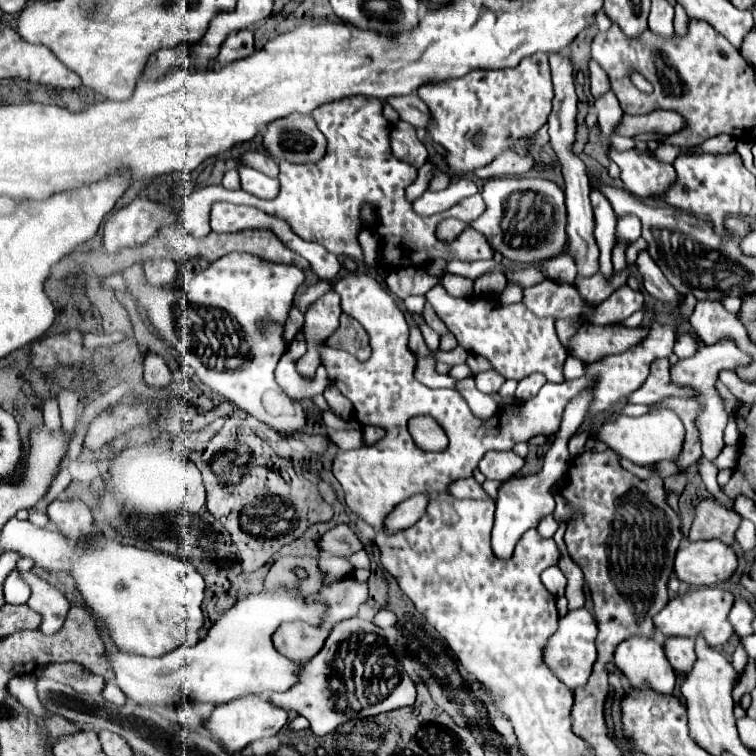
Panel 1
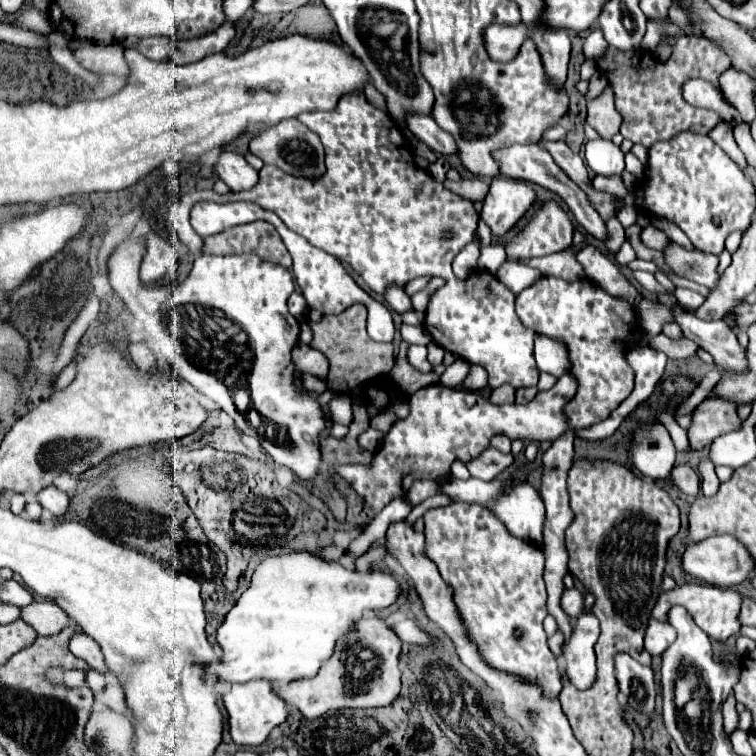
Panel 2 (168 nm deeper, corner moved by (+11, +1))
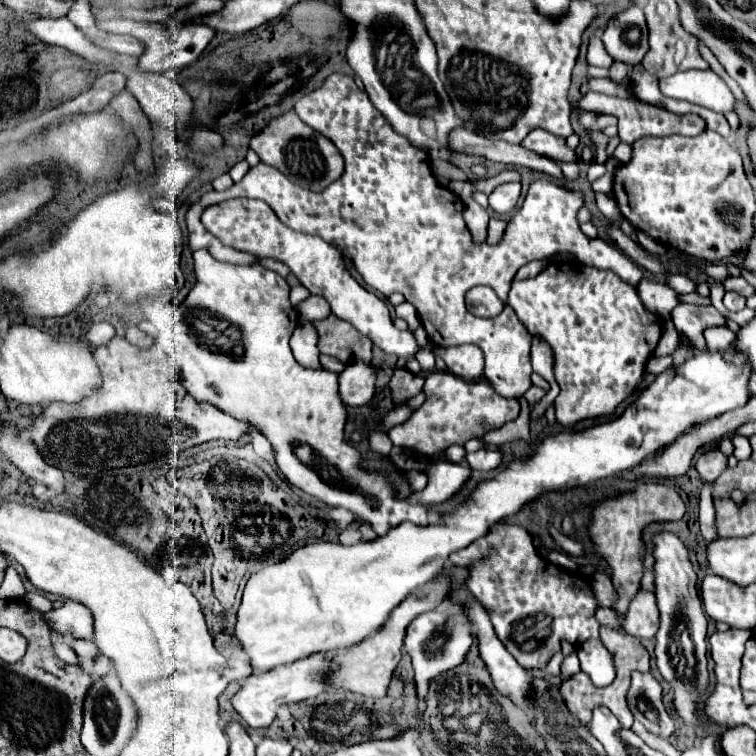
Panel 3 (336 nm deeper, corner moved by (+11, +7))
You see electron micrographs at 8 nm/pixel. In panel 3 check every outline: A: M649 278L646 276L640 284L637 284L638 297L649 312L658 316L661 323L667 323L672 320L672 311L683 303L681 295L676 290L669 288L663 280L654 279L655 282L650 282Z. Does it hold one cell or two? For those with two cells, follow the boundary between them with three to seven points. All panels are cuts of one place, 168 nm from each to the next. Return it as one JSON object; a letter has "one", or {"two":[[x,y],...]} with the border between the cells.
{"A":"one"}

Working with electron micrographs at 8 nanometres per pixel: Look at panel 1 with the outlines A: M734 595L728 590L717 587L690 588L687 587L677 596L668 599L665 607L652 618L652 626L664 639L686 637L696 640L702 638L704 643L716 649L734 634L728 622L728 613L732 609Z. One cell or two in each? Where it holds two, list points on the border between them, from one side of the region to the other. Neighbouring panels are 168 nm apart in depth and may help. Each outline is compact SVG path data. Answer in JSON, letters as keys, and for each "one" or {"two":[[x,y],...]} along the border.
{"A":"one"}

